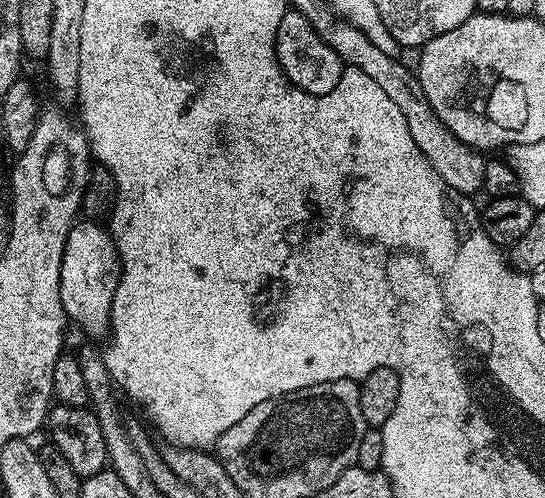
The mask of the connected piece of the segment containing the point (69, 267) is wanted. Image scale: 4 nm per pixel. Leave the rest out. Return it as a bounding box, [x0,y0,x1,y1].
[59,221,121,335]

